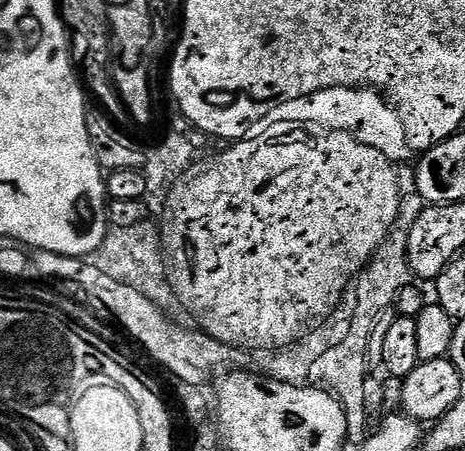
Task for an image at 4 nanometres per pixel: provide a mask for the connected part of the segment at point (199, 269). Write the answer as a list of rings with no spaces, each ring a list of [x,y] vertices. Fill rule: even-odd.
[[[296,130],[273,138],[258,134],[243,137],[227,146],[230,147],[223,154],[214,154],[203,162],[202,159],[195,161],[194,167],[184,172],[182,178],[177,178],[166,195],[166,219],[161,219],[160,227],[168,279],[176,297],[184,308],[192,312],[197,325],[216,340],[224,344],[246,346],[289,344],[290,338],[296,337],[298,330],[323,321],[322,317],[333,308],[334,302],[341,300],[342,293],[350,286],[350,281],[352,286],[355,279],[370,265],[374,254],[389,236],[390,230],[396,224],[403,195],[403,191],[398,190],[398,174],[394,171],[393,164],[385,158],[387,155],[383,151],[354,146],[354,142],[350,142],[350,137],[344,132],[336,136],[314,136],[308,130]]]

